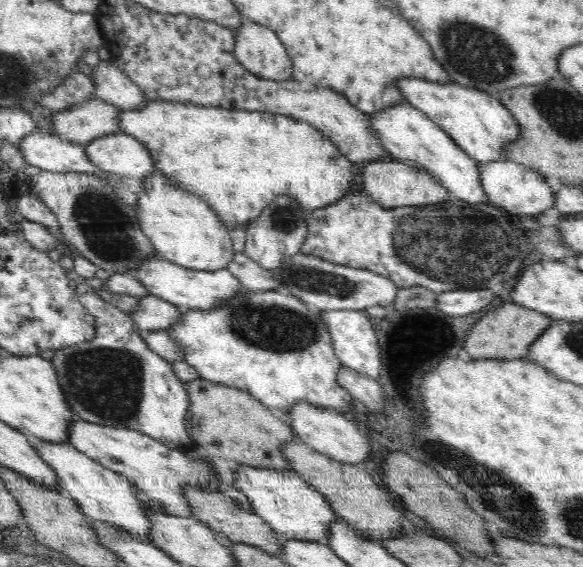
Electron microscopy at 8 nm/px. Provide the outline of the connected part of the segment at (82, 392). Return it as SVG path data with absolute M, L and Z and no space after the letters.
M88 283L78 284L75 294L87 312L94 317L96 330L91 341L57 350L51 359L69 409L73 409L77 419L101 426L139 430L169 448L193 447L194 440L187 430L187 410L191 406L189 393L185 390L185 382L175 375L172 364L149 348L143 333L129 314L99 297L96 289Z

